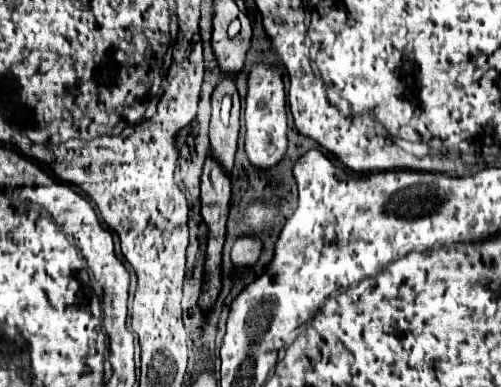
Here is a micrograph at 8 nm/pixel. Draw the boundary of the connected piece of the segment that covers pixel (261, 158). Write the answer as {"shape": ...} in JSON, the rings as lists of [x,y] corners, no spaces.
{"shape":[[[256,64],[250,68],[244,118],[246,118],[246,156],[250,164],[260,170],[268,170],[280,164],[288,150],[286,94],[284,94],[280,68],[270,64]]]}

